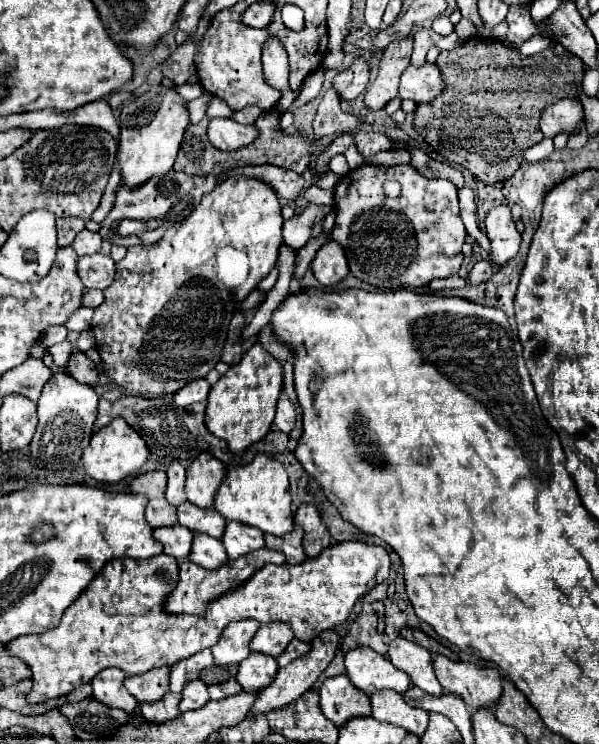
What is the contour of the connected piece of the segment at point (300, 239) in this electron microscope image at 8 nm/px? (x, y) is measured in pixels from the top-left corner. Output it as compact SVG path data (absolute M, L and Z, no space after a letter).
M308 205L302 211L302 215L294 215L292 219L284 221L284 225L282 225L282 243L286 247L290 247L292 251L300 251L308 243L310 231L312 231L316 221L320 221L320 217L316 215L316 205Z

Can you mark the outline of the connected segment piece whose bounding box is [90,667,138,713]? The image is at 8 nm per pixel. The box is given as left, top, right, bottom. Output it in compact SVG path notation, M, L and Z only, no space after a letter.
M114 667L100 671L100 675L96 675L96 679L92 679L90 683L94 689L92 697L108 707L118 707L132 713L138 703L136 699L132 699L132 695L128 695L128 689L124 687L124 677L124 671Z

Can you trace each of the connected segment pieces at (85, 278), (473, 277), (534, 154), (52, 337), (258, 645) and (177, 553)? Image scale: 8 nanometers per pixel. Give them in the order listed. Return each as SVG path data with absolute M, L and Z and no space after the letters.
M94 253L94 255L78 257L76 271L84 287L102 289L108 287L108 283L112 283L112 267L114 261L110 257L104 257L102 253Z
M478 261L478 263L474 263L474 267L470 269L470 273L468 273L468 277L466 277L466 283L468 283L468 285L480 285L480 283L488 281L488 279L492 277L492 273L494 273L494 267L492 267L488 261Z
M544 137L538 145L530 147L530 149L528 149L528 153L524 153L524 157L526 157L526 161L536 163L536 161L546 159L552 151L554 151L554 143L552 143L552 139L550 139L550 137Z
M62 325L48 327L48 329L44 331L44 335L42 335L44 347L52 347L52 345L56 345L56 343L62 343L62 341L66 339L66 333L68 333L68 329L62 327Z
M268 623L256 631L254 639L250 641L250 651L278 657L292 639L294 635L288 631L288 627L284 627L284 623Z
M182 525L160 527L160 529L154 529L154 537L164 545L164 553L172 555L176 561L188 559L194 535L186 527Z

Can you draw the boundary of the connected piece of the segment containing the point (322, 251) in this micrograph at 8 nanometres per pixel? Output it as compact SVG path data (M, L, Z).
M328 239L316 253L316 257L310 263L310 269L314 273L314 277L324 285L324 287L332 287L338 281L342 281L348 275L348 261L344 255L344 249Z

